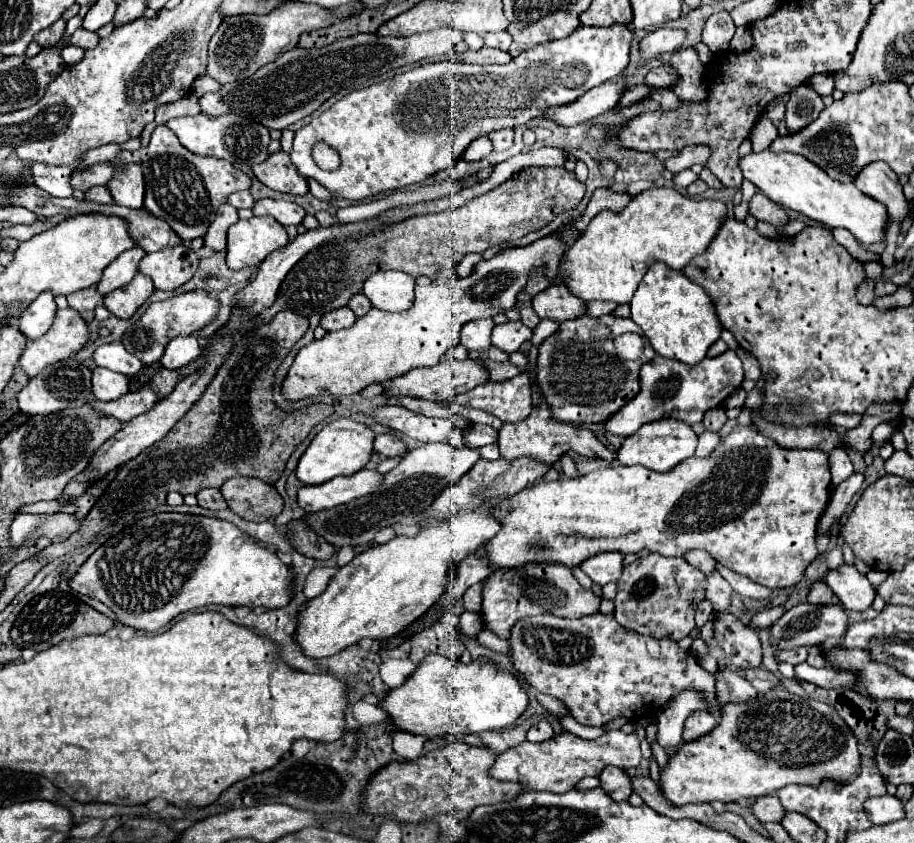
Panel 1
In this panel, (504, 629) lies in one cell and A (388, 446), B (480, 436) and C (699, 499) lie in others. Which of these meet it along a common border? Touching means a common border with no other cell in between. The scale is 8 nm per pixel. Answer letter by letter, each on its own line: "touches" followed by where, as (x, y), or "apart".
A: apart
B: apart
C: touches (533, 562)

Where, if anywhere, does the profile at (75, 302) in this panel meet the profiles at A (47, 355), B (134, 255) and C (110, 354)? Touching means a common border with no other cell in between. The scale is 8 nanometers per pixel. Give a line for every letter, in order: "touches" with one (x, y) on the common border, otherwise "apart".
A: touches (79, 313)
B: touches (98, 291)
C: apart

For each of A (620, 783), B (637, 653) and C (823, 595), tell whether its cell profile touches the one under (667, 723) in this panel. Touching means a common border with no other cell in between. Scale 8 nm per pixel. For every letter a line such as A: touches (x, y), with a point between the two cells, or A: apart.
A: apart
B: touches (686, 689)
C: apart

